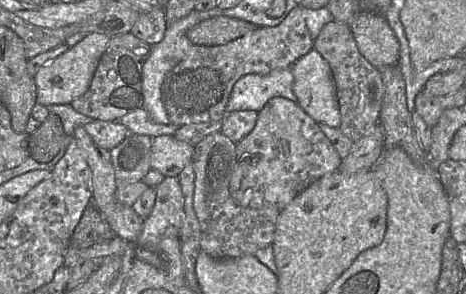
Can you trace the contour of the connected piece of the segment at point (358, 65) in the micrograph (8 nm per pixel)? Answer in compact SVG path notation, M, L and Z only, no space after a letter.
M330 21L320 30L313 48L328 62L332 71L341 118L339 130L357 142L379 123L385 92L382 74L359 51L349 25Z

